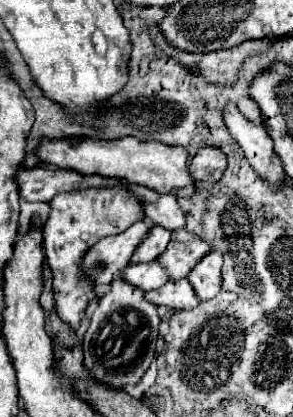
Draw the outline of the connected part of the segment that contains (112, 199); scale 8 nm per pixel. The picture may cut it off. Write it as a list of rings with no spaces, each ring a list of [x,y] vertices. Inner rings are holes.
[[[101,186],[61,192],[49,202],[51,212],[43,226],[43,248],[53,272],[55,312],[73,328],[79,326],[79,320],[83,318],[87,304],[95,296],[93,286],[89,286],[89,282],[77,282],[77,262],[81,262],[81,254],[87,250],[87,246],[93,246],[93,242],[105,236],[119,234],[127,230],[133,222],[145,220],[145,204],[141,204],[143,200],[139,196],[129,194],[127,186]]]

